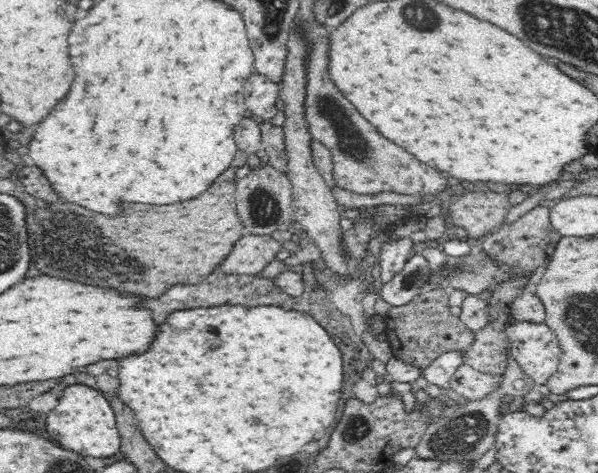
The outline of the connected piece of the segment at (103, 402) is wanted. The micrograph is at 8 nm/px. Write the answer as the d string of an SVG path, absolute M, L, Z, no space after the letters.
M69 385L59 399L59 405L45 415L41 426L63 449L91 457L111 457L120 451L120 433L114 420L114 413L103 393L86 385Z

